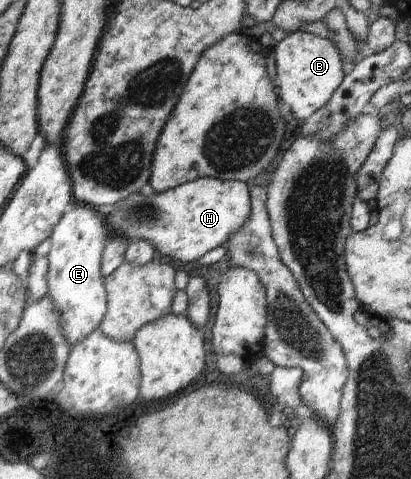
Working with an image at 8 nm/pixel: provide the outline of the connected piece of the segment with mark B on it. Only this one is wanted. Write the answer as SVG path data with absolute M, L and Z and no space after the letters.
M300 31L277 37L273 46L277 96L290 105L298 119L306 119L325 106L340 87L345 76L342 72L341 53L329 39Z

